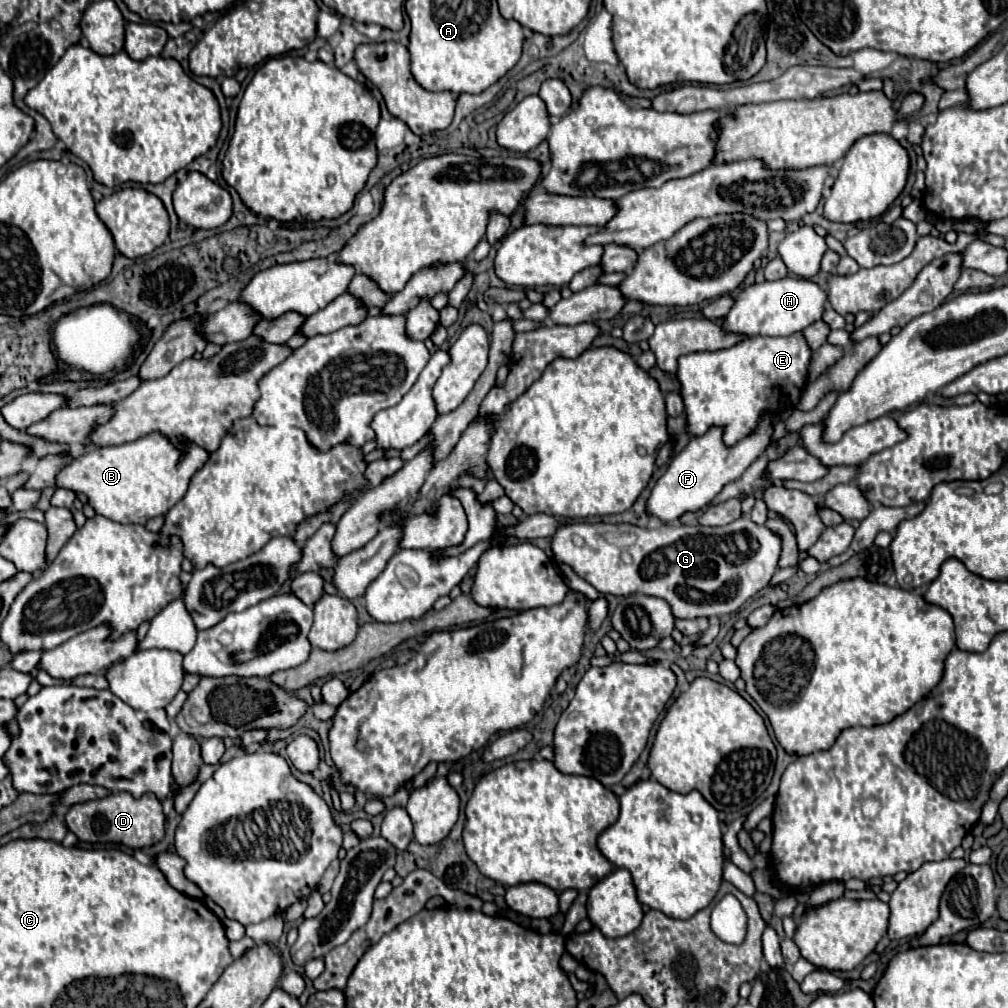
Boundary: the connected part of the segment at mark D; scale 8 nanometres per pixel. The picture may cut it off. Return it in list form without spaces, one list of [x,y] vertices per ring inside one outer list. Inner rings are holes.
[[[110,793],[108,797],[78,803],[68,809],[66,825],[68,829],[86,843],[122,843],[132,849],[144,845],[156,845],[164,837],[164,811],[162,803],[154,793],[146,793],[140,799],[130,793]]]

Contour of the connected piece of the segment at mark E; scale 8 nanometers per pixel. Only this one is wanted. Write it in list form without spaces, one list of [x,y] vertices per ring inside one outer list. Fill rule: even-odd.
[[[802,331],[788,337],[746,337],[728,349],[682,355],[676,377],[682,387],[688,435],[700,437],[710,427],[724,427],[724,445],[736,445],[756,429],[762,415],[776,415],[786,407],[796,407],[806,389],[810,359],[812,349]]]

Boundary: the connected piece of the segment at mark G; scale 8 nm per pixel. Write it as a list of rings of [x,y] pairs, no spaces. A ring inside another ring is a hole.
[[[740,517],[724,527],[666,523],[656,529],[646,529],[628,523],[572,523],[554,531],[550,547],[556,563],[572,567],[578,577],[590,581],[602,595],[644,593],[668,601],[674,617],[698,619],[734,613],[750,597],[760,593],[778,567],[782,539],[766,525],[756,525],[750,517]]]

